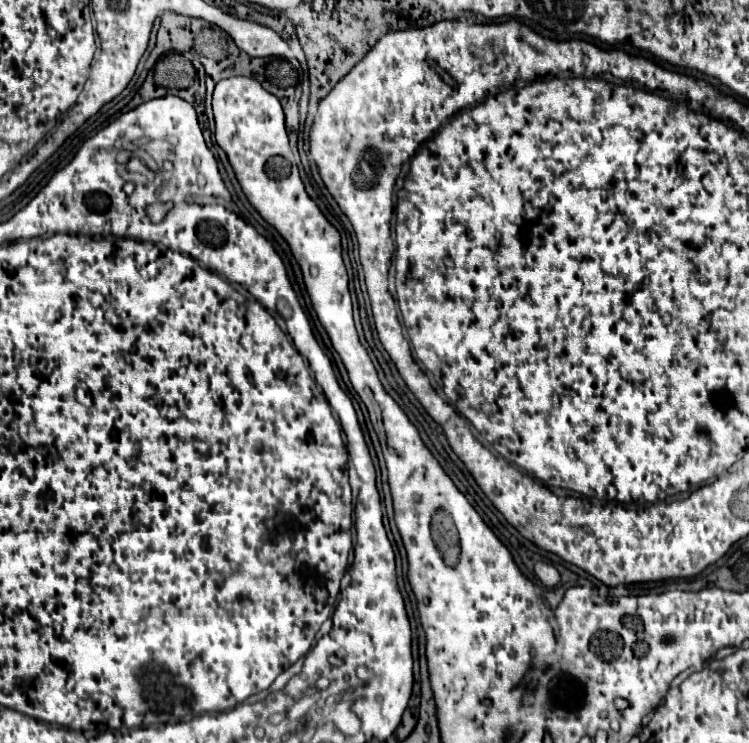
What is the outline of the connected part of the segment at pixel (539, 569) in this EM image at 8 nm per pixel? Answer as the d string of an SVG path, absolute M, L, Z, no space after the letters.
M536 562L536 566L534 566L534 574L536 574L538 580L540 580L544 586L548 586L548 588L552 588L552 586L556 586L556 584L560 582L560 574L558 574L558 570L556 570L554 566L546 564L546 562Z

